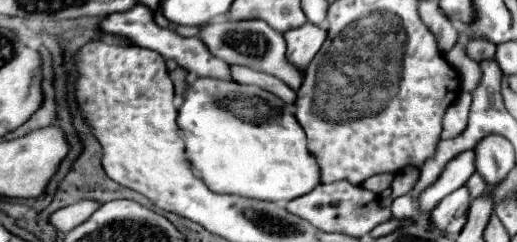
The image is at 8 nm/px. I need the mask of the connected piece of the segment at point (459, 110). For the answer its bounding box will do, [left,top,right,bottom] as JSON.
[441,92,471,138]

